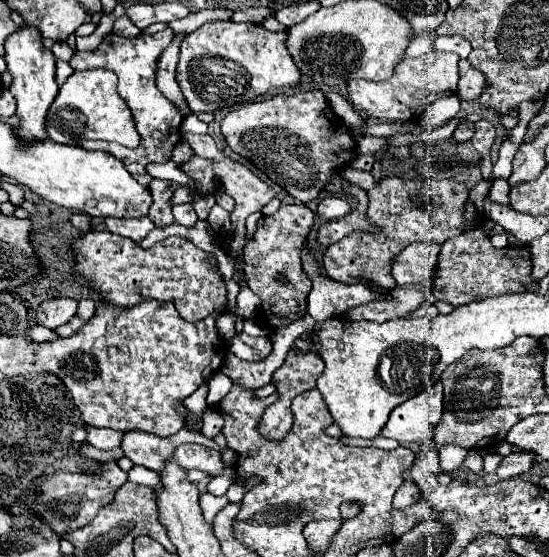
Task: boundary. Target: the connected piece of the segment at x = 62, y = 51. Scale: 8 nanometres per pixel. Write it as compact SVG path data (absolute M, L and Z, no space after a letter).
M55 42L55 44L53 44L53 48L51 48L51 52L55 54L55 58L65 60L65 62L69 62L69 60L71 60L71 56L75 54L75 52L67 46L67 42Z

